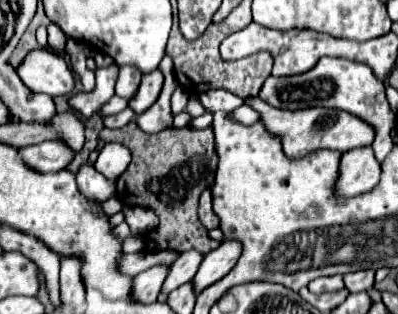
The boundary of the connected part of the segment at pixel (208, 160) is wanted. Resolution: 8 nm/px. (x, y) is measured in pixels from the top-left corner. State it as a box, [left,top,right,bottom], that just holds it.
[99,120,221,254]

